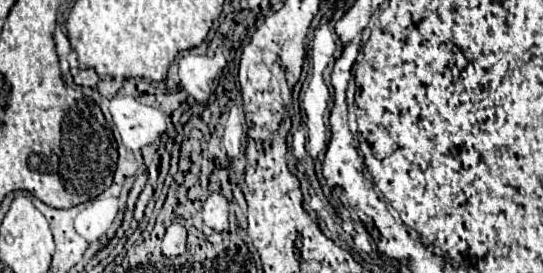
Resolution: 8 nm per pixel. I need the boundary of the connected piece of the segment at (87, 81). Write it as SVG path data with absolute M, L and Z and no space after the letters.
M72 68L71 75L77 85L83 87L95 87L99 81L99 77L94 69L89 68L82 70L79 68Z

